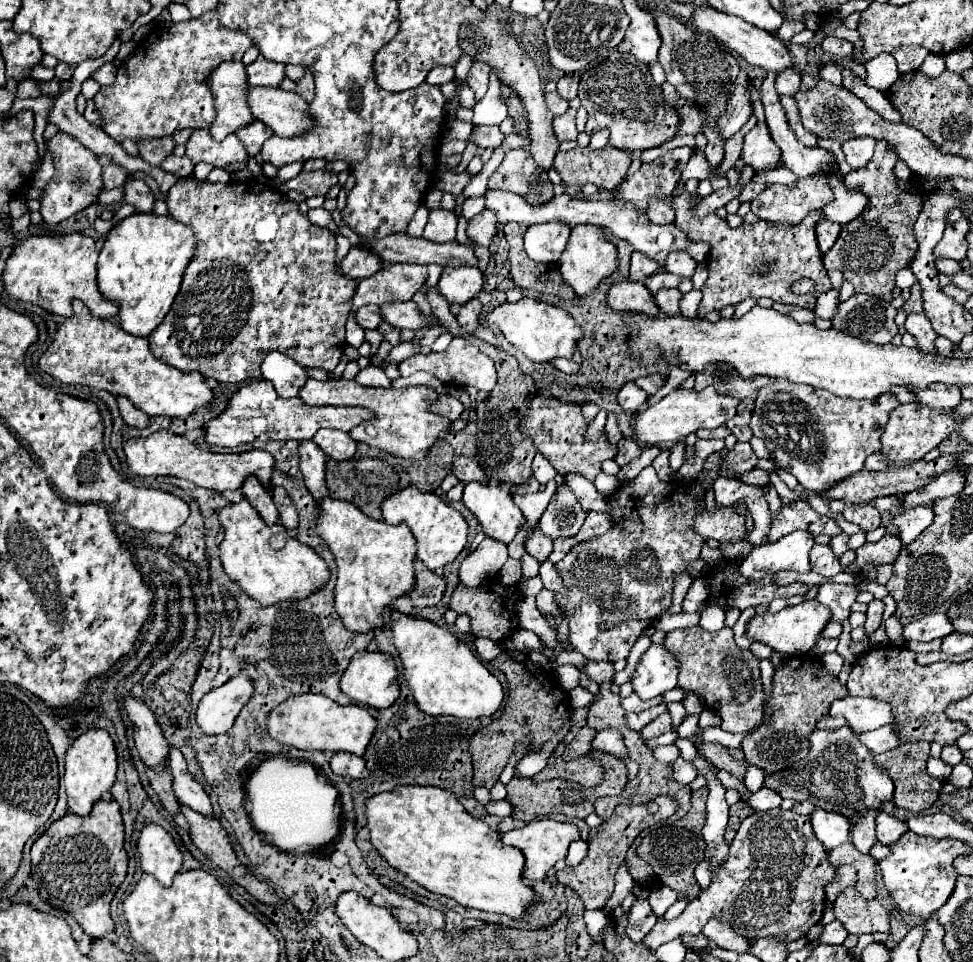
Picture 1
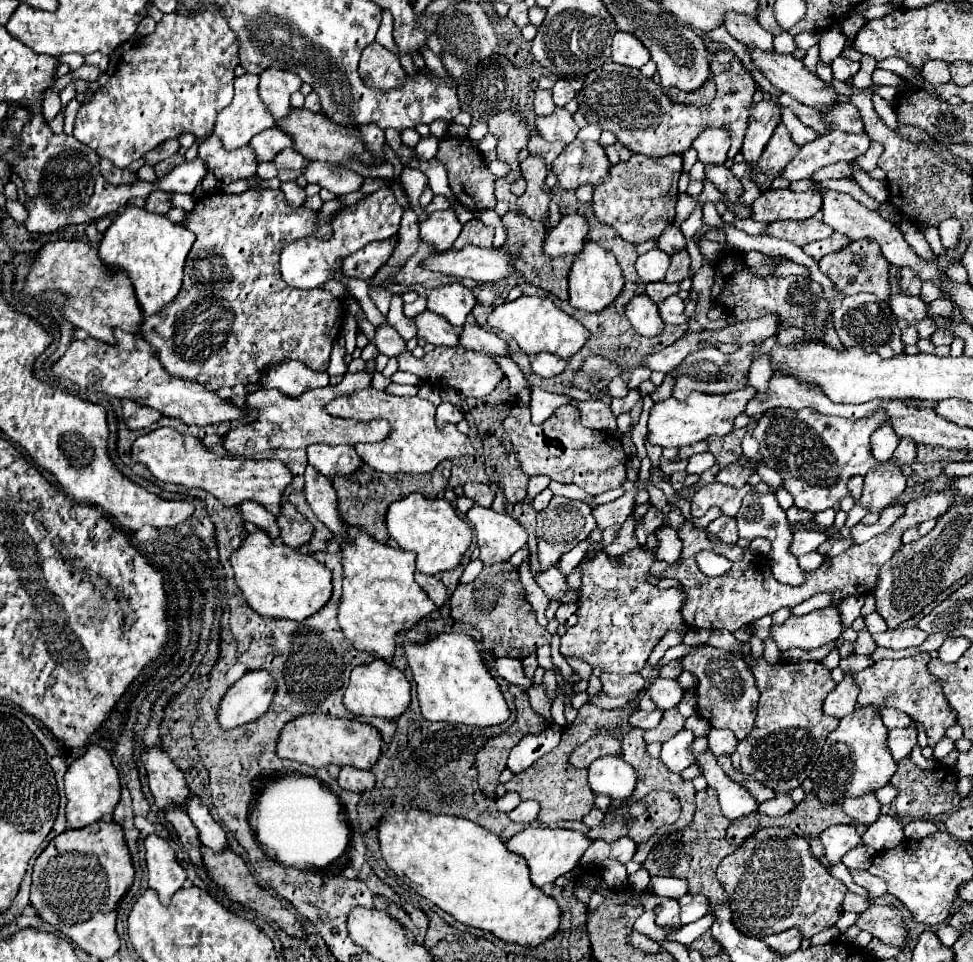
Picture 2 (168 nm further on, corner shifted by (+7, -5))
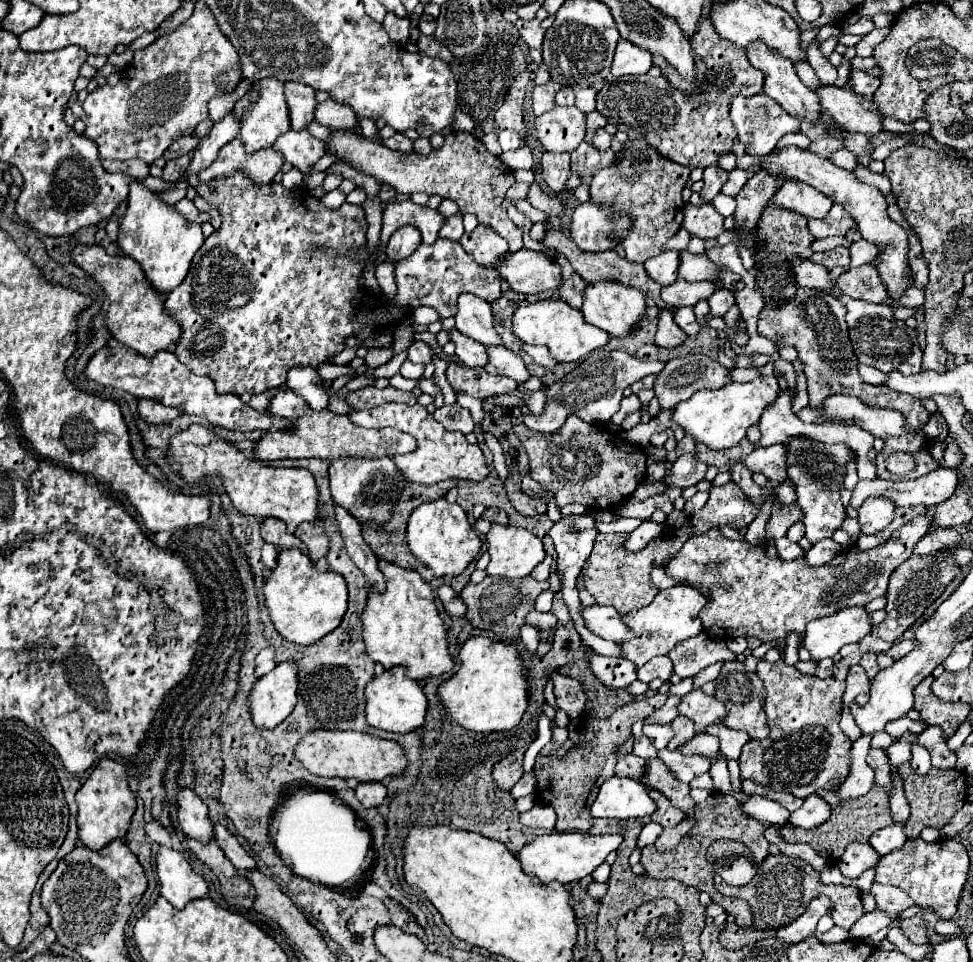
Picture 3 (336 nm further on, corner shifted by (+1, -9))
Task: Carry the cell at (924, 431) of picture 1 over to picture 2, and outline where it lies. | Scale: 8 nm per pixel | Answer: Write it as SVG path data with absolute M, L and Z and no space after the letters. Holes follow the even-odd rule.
M880 461L880 465L864 477L864 489L860 501L870 511L882 511L904 489L906 489L906 477L902 467L896 465L894 461Z

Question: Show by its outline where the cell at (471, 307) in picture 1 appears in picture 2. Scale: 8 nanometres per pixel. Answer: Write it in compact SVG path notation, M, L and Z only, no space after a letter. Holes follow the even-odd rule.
M468 315L468 321L462 325L460 331L460 345L484 353L494 353L494 355L508 355L508 345L502 341L498 335L482 329L472 315Z

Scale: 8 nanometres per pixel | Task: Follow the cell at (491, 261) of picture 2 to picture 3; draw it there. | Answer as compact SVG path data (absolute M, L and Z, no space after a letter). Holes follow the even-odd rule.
M520 249L518 253L506 255L496 271L516 293L542 295L556 291L562 285L562 273L558 265L544 253L530 249Z

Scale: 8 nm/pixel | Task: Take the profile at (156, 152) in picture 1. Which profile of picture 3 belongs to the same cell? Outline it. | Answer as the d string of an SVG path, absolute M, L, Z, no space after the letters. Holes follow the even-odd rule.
M190 135L190 137L182 137L178 141L174 141L174 145L170 145L170 149L166 149L164 157L170 161L170 159L178 159L190 151L194 151L198 147L200 139L196 135Z

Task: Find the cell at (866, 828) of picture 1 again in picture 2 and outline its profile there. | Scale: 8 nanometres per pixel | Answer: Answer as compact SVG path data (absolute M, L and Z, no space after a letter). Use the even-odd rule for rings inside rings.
M866 793L862 797L854 797L848 803L844 803L842 809L844 809L846 815L850 815L854 819L854 825L858 829L868 827L880 815L880 803L876 801L874 793Z

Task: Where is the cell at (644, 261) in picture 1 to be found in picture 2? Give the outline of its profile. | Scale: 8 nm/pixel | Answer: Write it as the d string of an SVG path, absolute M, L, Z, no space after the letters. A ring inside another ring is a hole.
M650 249L648 253L638 257L638 261L636 261L636 273L638 273L640 281L652 283L652 281L664 279L664 275L668 271L668 265L670 265L670 257L664 251Z

